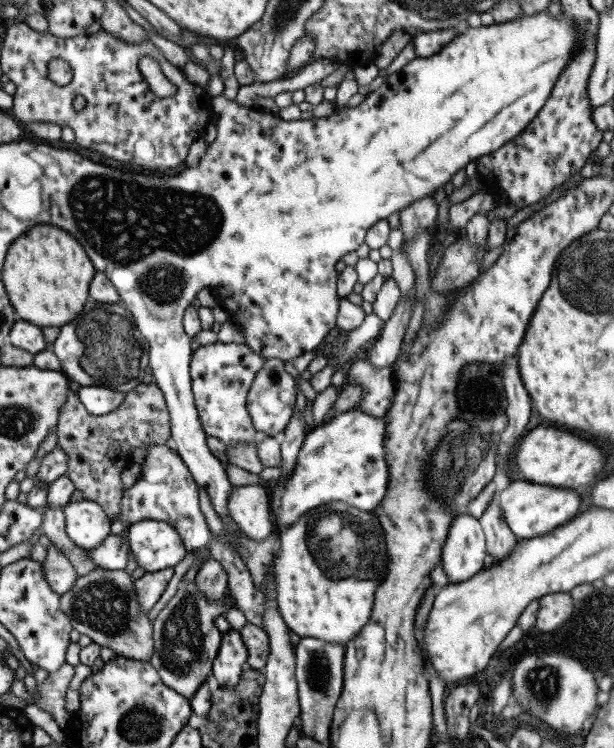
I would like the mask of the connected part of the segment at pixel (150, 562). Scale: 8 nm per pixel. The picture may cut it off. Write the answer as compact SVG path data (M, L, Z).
M145 519L129 524L126 539L137 567L145 573L171 569L186 555L177 531L161 521Z

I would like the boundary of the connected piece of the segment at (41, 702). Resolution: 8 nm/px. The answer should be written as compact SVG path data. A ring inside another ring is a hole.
M63 663L57 672L49 673L41 684L35 686L37 696L32 697L32 704L49 713L60 728L69 722L69 715L64 709L64 698L73 675L73 667Z

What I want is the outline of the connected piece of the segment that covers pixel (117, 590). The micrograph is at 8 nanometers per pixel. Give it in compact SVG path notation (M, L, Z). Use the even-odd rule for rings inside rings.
M96 568L73 581L71 588L60 595L59 606L63 614L70 620L73 630L89 636L93 643L107 646L115 655L121 655L123 658L148 661L153 652L152 623L147 619L147 612L139 608L132 582L133 578L123 570Z

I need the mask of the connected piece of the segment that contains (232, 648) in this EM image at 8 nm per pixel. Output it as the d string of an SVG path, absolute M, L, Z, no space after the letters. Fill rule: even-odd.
M230 628L221 633L211 670L211 676L217 681L219 689L232 689L239 684L242 668L246 666L247 655L238 631Z

